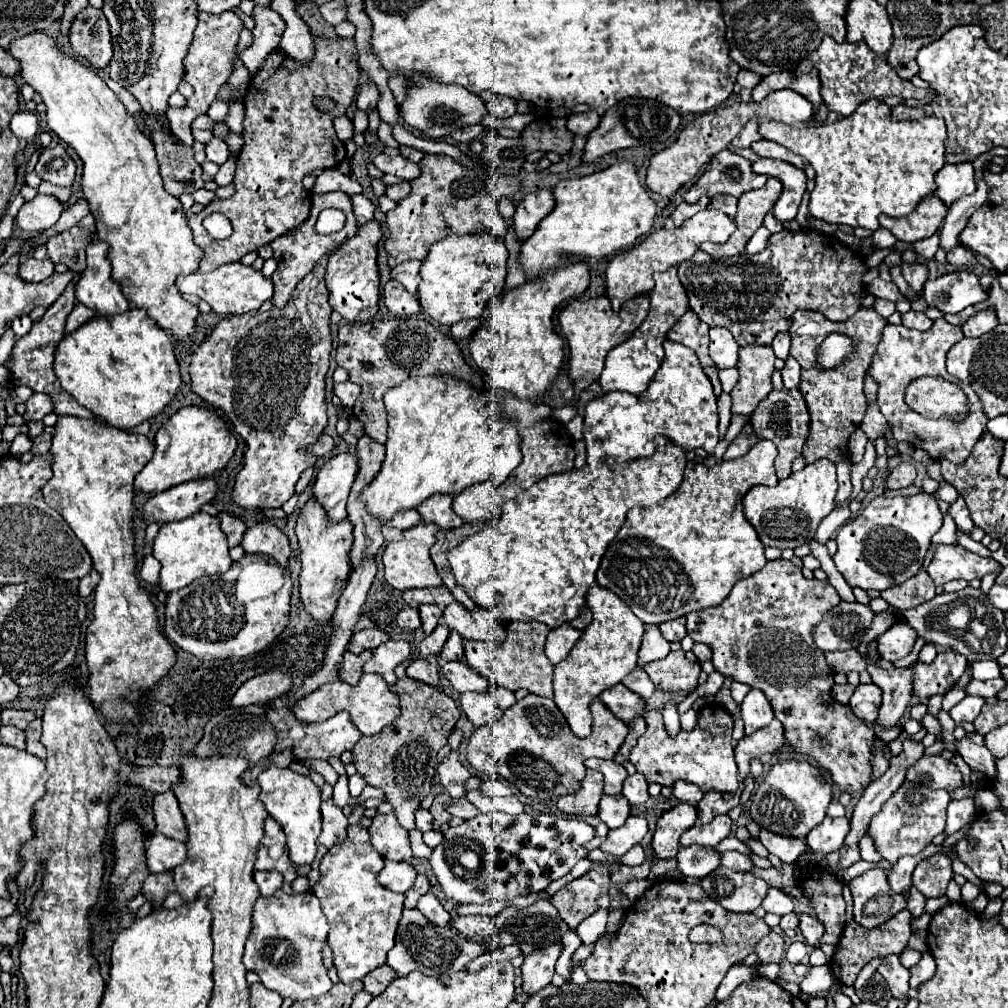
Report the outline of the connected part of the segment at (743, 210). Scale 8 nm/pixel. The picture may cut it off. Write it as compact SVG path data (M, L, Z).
M769 178L761 190L753 190L753 192L747 192L745 196L741 196L737 216L735 216L735 224L737 224L735 234L721 246L713 246L713 244L705 242L705 244L701 244L701 250L705 250L713 258L743 254L749 238L763 224L765 214L773 208L781 190L783 190L783 184L777 178Z

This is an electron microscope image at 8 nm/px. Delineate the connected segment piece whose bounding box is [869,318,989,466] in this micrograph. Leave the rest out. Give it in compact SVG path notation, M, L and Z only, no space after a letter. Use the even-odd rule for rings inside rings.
M937 318L933 322L933 326L927 332L919 332L919 330L907 330L905 326L891 326L887 324L881 336L881 342L877 346L877 352L873 354L869 372L871 376L879 382L879 408L883 412L883 416L887 418L887 422L891 424L891 432L893 438L897 442L905 440L909 444L913 444L915 448L923 448L925 452L929 452L931 458L935 460L949 460L957 466L965 464L967 456L971 454L975 442L985 434L985 426L989 422L989 418L983 412L983 404L979 400L979 396L973 392L973 388L957 378L953 378L947 368L945 368L945 356L951 350L951 346L955 346L959 340L963 338L961 326L953 326L949 322L945 322L943 318ZM919 376L943 376L945 380L951 380L955 384L959 384L963 388L963 392L969 398L969 406L971 406L971 414L963 424L955 424L951 420L929 420L923 418L921 414L913 412L905 400L905 388L911 380L919 378Z

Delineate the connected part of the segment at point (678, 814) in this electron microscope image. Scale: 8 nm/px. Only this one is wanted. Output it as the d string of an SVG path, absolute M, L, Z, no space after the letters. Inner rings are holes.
M677 804L675 808L667 810L659 820L657 828L653 834L653 850L655 856L665 860L665 858L675 858L679 852L679 836L689 830L697 822L697 810L691 804Z

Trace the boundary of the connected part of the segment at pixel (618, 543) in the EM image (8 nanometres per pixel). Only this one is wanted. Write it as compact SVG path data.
M759 440L749 448L745 456L739 456L735 460L723 460L713 468L707 468L703 464L687 464L683 480L689 482L689 492L685 488L685 492L677 494L677 500L673 498L673 504L655 504L651 508L635 506L627 512L623 528L617 532L607 552L603 554L597 570L597 584L617 594L645 624L661 624L665 620L681 618L693 610L721 604L721 600L727 598L727 594L739 580L759 572L767 562L763 556L763 544L755 528L741 512L741 500L753 486L777 484L773 468L775 456L775 444L769 440Z

